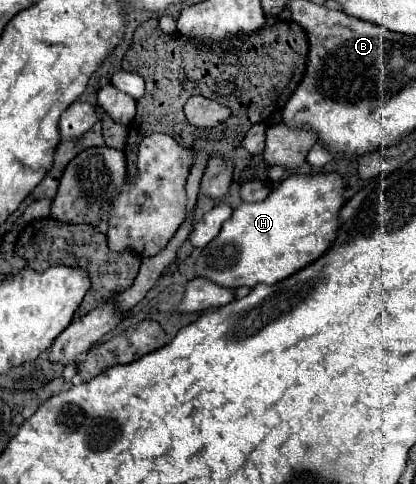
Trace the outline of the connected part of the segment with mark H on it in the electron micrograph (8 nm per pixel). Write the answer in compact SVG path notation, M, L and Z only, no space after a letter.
M313 173L313 175L291 175L277 189L273 189L263 201L241 203L233 215L223 223L221 233L201 251L201 257L195 263L195 273L207 277L223 287L255 287L259 283L273 285L289 275L301 271L319 259L337 239L339 231L339 211L345 205L345 187L347 181L339 173Z

